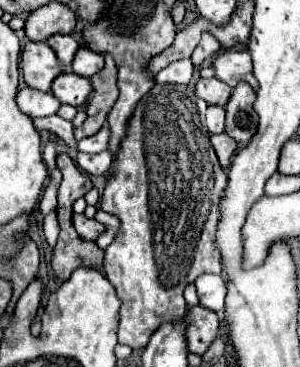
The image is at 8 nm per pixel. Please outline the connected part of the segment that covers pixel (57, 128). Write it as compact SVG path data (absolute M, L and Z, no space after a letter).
M52 115L52 117L42 117L42 119L32 119L36 129L46 129L50 133L54 133L56 137L60 137L68 147L76 149L76 139L74 139L74 127L70 121Z

